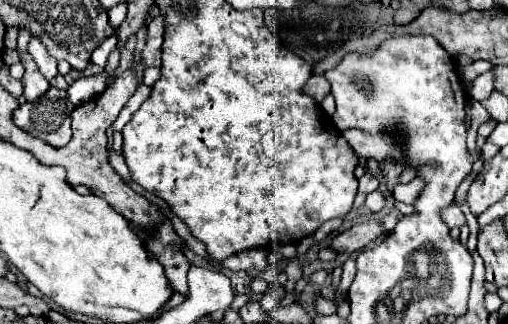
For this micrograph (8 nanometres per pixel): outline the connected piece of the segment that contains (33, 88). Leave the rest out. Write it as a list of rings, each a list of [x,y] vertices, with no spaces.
[[[17,50],[21,63],[25,64],[25,76],[23,76],[23,96],[29,102],[35,102],[35,98],[41,98],[41,94],[45,94],[45,90],[51,88],[51,84],[41,76],[41,72],[37,70],[33,58],[28,52]]]

